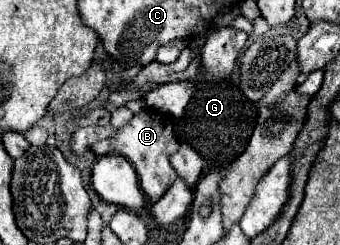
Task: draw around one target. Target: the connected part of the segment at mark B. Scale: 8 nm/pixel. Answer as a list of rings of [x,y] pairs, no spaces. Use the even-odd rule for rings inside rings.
[[[142,110],[138,114],[134,114],[134,118],[124,124],[122,128],[116,130],[114,136],[100,140],[92,146],[92,152],[96,156],[104,156],[104,154],[120,154],[124,158],[128,158],[138,174],[138,182],[140,182],[140,190],[146,194],[148,202],[154,204],[158,202],[158,198],[162,198],[162,194],[168,190],[168,186],[176,180],[176,170],[170,164],[170,156],[178,150],[178,140],[174,136],[172,124],[168,118],[164,118],[162,114],[152,114],[148,110]]]

